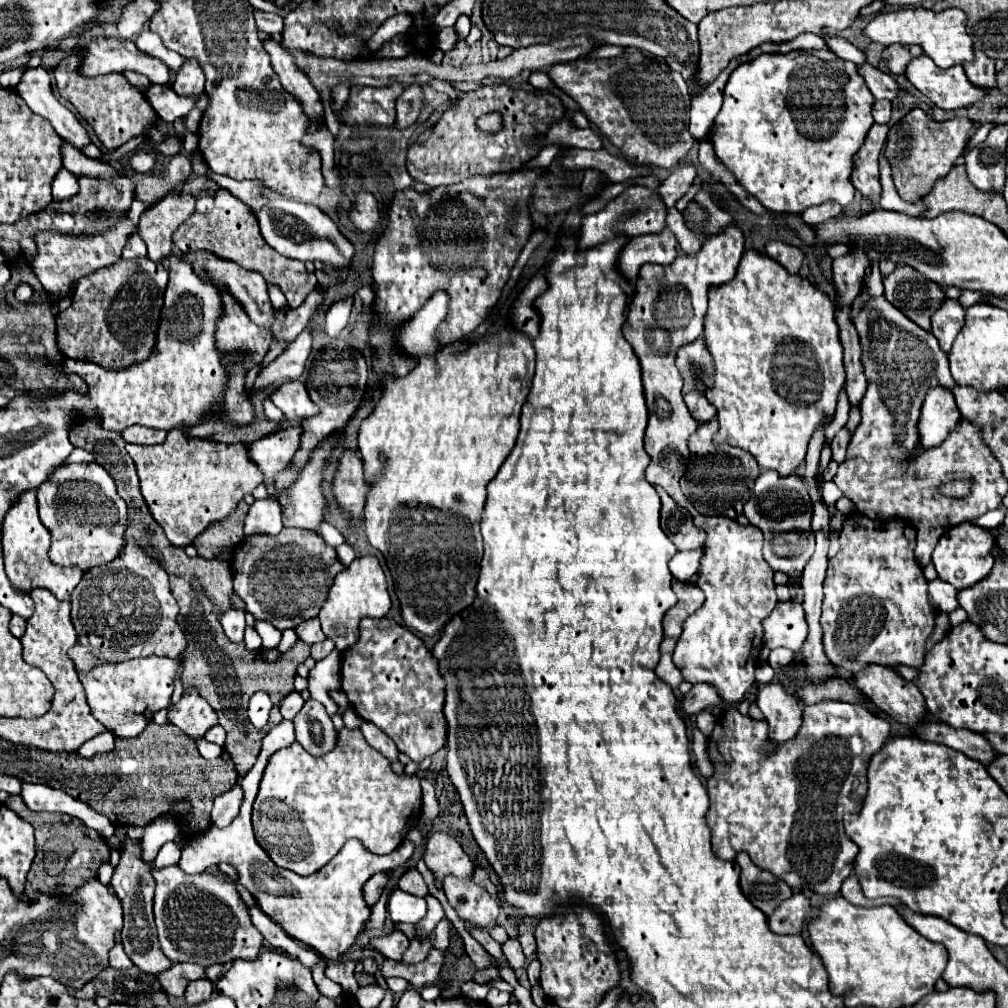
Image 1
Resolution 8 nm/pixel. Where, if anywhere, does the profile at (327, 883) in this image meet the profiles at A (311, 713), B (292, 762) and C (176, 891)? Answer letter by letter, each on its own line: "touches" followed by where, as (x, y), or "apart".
A: touches (294, 730)
B: touches (323, 865)
C: touches (188, 873)

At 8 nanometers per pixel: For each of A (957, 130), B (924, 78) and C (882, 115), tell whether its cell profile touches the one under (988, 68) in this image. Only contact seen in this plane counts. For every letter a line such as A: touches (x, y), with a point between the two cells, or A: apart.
A: apart
B: touches (970, 81)
C: apart

